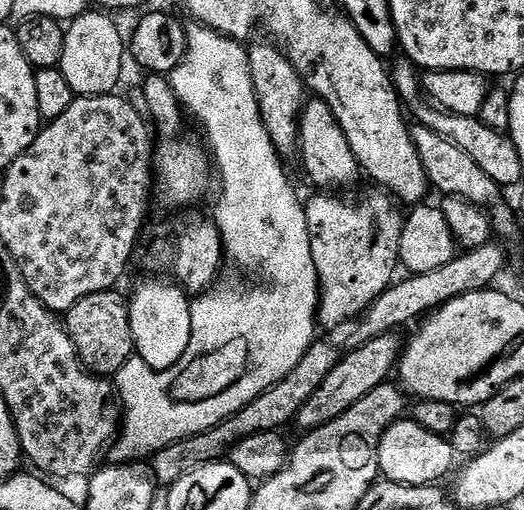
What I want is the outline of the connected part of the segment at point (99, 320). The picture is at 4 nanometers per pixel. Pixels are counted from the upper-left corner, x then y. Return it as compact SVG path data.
M114 289L90 294L85 296L85 300L77 300L77 304L66 311L67 334L73 340L73 348L84 370L92 374L114 376L135 354L133 328L129 324L131 304L126 293L119 293Z

